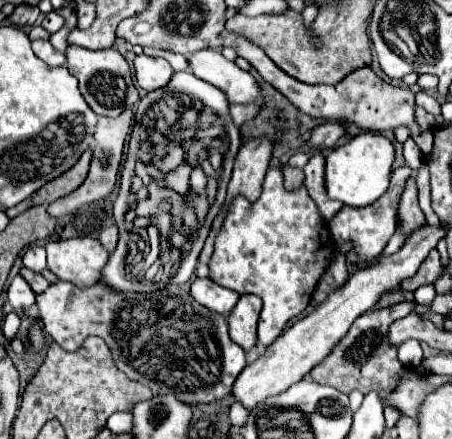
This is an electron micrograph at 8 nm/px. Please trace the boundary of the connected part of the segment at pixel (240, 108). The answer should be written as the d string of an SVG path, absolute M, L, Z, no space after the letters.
M233 104L231 116L237 126L241 126L247 120L253 120L259 114L259 104Z

